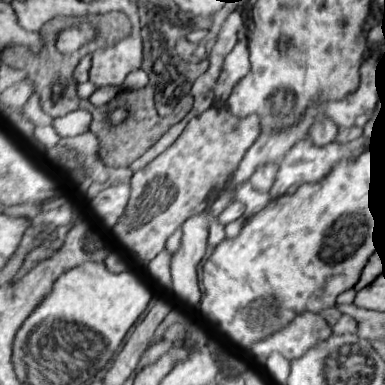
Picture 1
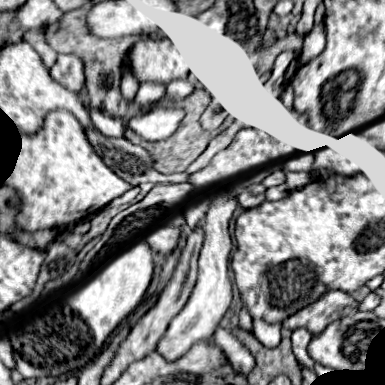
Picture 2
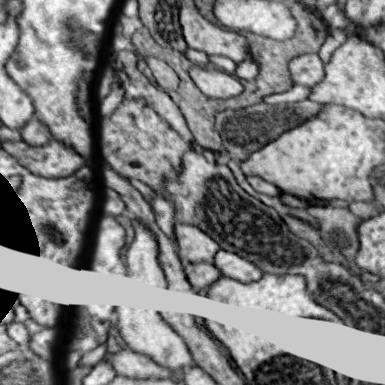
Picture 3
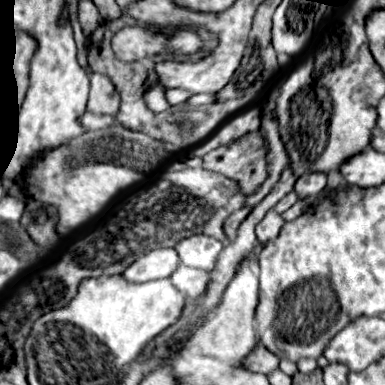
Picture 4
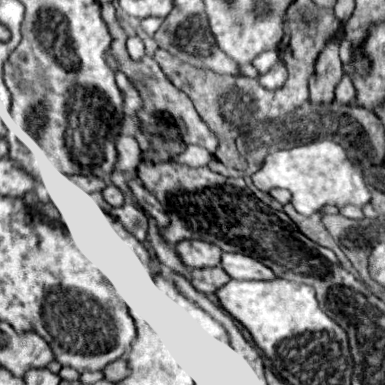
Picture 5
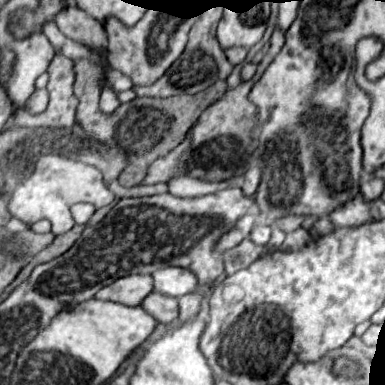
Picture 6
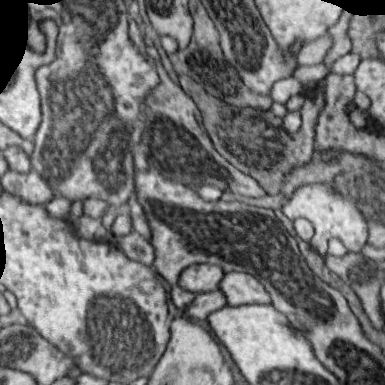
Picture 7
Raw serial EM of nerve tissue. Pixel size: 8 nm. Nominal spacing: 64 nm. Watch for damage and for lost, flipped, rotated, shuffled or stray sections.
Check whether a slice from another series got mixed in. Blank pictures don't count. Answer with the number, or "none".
none

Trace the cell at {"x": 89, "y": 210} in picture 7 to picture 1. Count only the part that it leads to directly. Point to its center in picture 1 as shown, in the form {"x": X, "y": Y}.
{"x": 264, "y": 179}

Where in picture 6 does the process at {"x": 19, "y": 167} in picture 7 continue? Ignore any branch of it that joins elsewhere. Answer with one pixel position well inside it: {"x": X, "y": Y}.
{"x": 373, "y": 190}

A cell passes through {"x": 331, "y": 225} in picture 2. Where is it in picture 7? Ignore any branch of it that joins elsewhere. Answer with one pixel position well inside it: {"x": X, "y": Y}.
{"x": 107, "y": 311}

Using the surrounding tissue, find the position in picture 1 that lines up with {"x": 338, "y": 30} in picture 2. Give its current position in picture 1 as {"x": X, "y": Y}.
{"x": 262, "y": 50}

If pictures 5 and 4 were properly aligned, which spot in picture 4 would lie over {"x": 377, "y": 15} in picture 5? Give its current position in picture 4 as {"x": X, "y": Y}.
{"x": 59, "y": 33}

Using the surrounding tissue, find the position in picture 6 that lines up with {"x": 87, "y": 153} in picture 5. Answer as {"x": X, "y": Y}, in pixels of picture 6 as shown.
{"x": 283, "y": 187}

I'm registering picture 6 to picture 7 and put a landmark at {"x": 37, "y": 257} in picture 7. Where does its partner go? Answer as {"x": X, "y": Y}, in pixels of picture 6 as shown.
{"x": 347, "y": 282}

